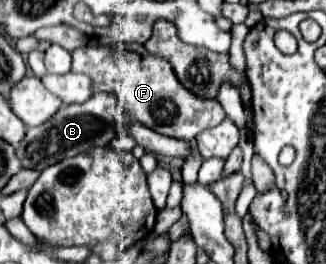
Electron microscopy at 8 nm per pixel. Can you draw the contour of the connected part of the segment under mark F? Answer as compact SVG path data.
M84 45L72 51L72 71L86 73L98 91L108 91L108 87L114 85L114 93L126 113L166 137L190 141L200 131L218 125L226 117L216 99L194 97L194 93L190 93L178 77L174 77L174 69L170 69L170 63L164 57L154 57L146 51L116 51L112 47Z

